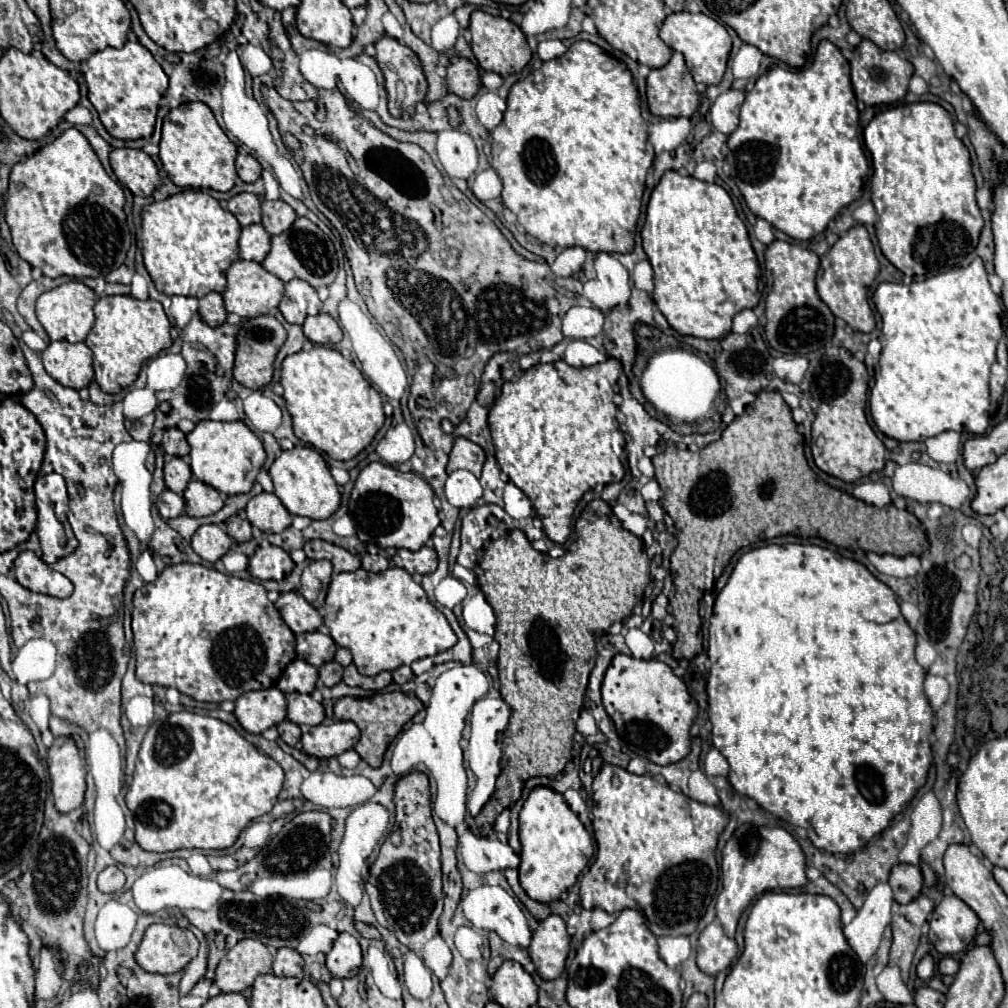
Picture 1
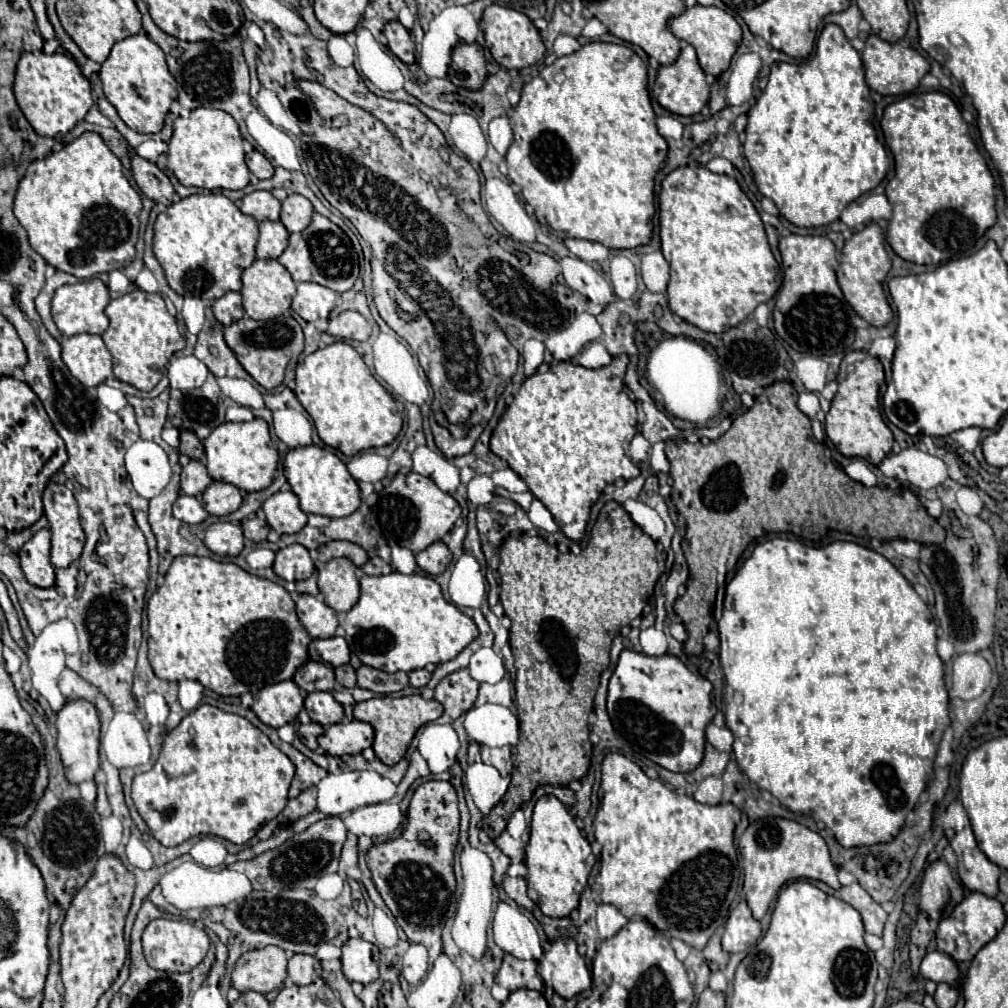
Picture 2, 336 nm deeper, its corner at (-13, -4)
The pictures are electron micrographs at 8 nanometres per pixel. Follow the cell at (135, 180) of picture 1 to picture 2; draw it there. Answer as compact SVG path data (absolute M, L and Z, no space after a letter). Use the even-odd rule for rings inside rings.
M138 154L132 156L132 172L134 172L134 180L138 184L138 188L156 204L164 204L170 206L172 204L172 196L174 196L174 188L168 180L168 176L152 162L144 162L144 158L140 158Z

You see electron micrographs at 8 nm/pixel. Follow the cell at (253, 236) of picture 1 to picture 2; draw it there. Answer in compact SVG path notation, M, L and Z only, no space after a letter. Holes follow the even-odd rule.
M260 222L260 236L256 244L258 258L278 258L288 246L288 230L282 222Z

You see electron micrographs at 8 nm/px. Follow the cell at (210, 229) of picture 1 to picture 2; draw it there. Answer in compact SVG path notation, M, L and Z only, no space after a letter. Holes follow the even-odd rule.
M192 194L174 202L166 208L166 212L158 214L154 222L154 256L160 262L166 280L174 292L180 296L196 296L202 300L216 300L230 290L242 288L242 270L248 268L256 260L256 240L258 240L258 222L240 212L240 208L228 200L224 194Z

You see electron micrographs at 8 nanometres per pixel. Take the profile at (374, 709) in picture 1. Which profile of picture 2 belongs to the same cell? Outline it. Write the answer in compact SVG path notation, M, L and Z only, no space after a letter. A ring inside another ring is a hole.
M402 696L402 698L374 698L374 700L366 700L366 702L358 702L354 706L354 718L372 724L376 738L374 738L374 752L376 756L392 766L398 764L402 760L402 756L408 750L408 744L412 742L416 730L432 720L438 720L442 716L442 704L436 700L426 700L422 696Z

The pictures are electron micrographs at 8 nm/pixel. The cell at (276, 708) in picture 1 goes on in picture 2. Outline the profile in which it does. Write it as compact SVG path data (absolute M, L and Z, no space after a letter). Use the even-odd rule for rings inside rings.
M284 680L278 684L264 686L254 694L252 710L254 714L268 726L280 728L292 720L296 720L302 710L304 696L300 688L292 680Z

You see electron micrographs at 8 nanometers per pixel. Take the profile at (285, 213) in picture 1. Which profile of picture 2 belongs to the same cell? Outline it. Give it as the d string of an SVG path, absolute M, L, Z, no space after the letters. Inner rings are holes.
M290 194L284 202L282 202L282 214L280 214L280 222L286 226L288 232L302 232L314 214L314 206L308 198L304 198L302 194Z

